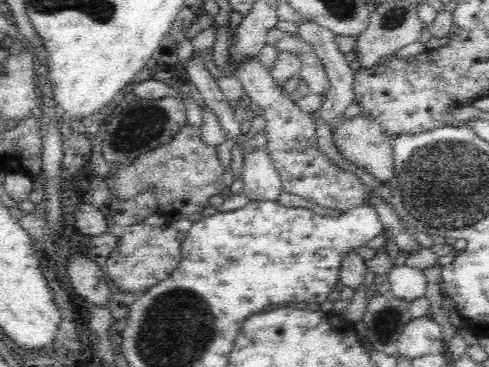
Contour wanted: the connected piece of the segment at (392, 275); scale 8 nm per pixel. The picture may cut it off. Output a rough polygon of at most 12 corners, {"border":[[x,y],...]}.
{"border":[[403,263],[386,275],[390,293],[409,302],[424,296],[421,269]]}

